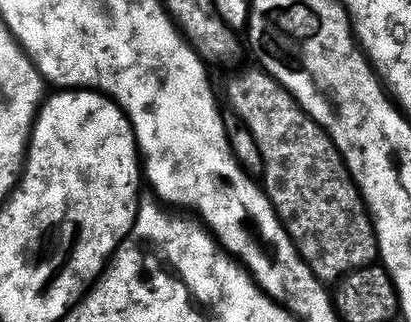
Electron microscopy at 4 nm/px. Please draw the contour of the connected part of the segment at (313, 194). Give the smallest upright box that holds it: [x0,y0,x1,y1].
[229,69,378,284]

